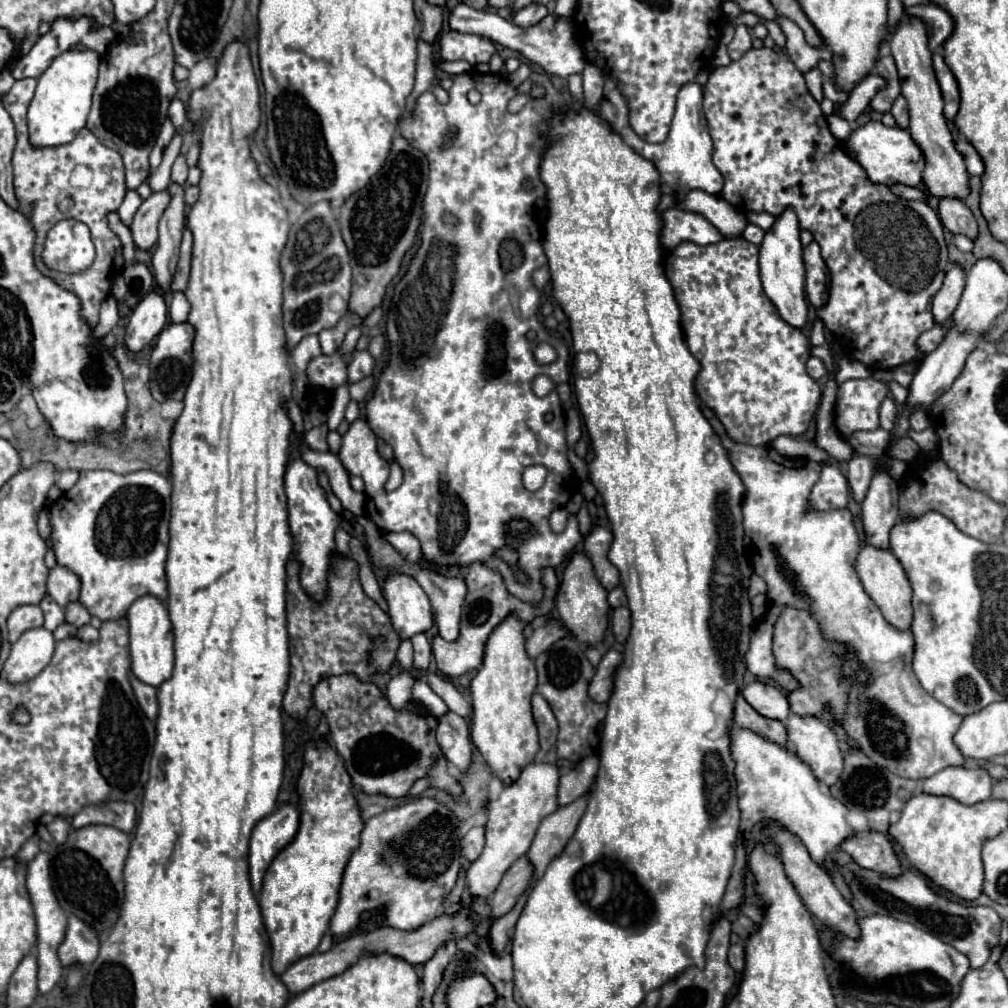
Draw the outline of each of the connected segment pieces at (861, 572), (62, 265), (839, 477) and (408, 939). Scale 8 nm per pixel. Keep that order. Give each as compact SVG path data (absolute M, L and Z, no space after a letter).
M864 546L858 554L856 570L866 594L876 602L884 620L896 630L908 632L912 624L912 588L898 558L894 558L894 554L888 550L874 550L874 546Z
M78 220L58 222L46 236L42 262L66 274L78 274L90 268L94 262L94 244L86 224Z
M824 464L820 478L810 494L810 506L814 510L846 508L848 498L850 498L850 488L838 464Z
M462 908L458 914L454 914L454 918L446 918L444 914L440 914L436 920L420 926L418 930L410 930L410 932L404 932L404 930L394 930L394 928L388 928L388 926L378 926L378 928L372 928L370 932L366 934L354 934L352 938L348 940L342 940L338 942L336 946L332 946L328 952L320 954L320 952L314 952L306 958L300 958L298 962L294 962L282 976L280 980L288 986L288 990L292 994L300 994L304 990L308 990L310 986L322 982L322 980L328 980L332 976L338 976L342 974L346 968L350 968L352 964L356 964L362 956L372 956L372 954L390 954L394 958L402 958L406 960L408 964L424 964L428 962L432 956L434 956L434 950L438 946L442 946L442 942L448 942L450 938L458 940L462 936L466 936L468 932L472 932L476 926L476 920L474 920L474 914L470 912L470 908Z

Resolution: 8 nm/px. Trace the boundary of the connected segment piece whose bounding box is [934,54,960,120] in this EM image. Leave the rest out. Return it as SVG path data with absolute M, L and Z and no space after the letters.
M934 54L934 72L942 90L942 98L944 98L944 116L948 120L952 120L958 112L960 106L960 92L958 92L958 84L956 78L952 76L950 68L946 66L942 54Z

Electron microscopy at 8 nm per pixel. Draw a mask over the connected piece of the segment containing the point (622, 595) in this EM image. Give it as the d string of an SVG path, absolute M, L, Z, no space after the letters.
M616 586L612 592L608 592L608 604L612 608L618 608L618 606L626 606L626 592L622 586Z

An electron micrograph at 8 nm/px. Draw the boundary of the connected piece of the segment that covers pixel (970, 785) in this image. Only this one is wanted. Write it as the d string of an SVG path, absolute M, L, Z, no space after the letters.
M972 764L970 768L950 766L940 770L938 774L922 780L922 792L936 796L950 796L962 804L984 802L992 794L994 780L980 764Z

